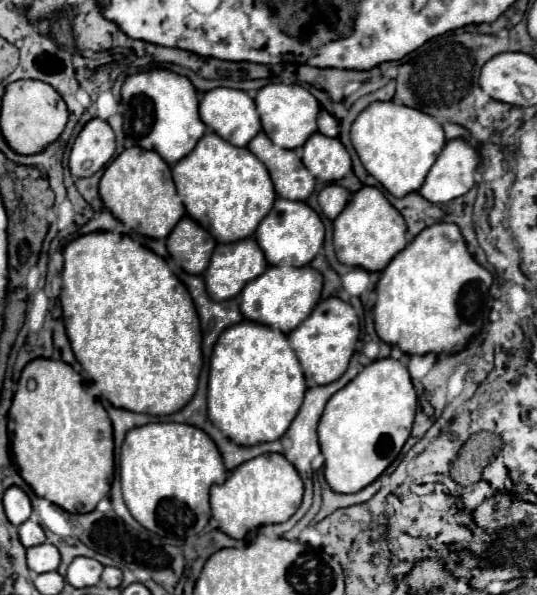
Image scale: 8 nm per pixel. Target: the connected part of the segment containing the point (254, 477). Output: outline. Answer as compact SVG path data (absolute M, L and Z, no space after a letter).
M265 453L241 463L225 483L211 487L211 511L219 527L235 539L243 539L249 531L267 525L283 523L297 509L303 499L303 481L293 463L279 453Z

